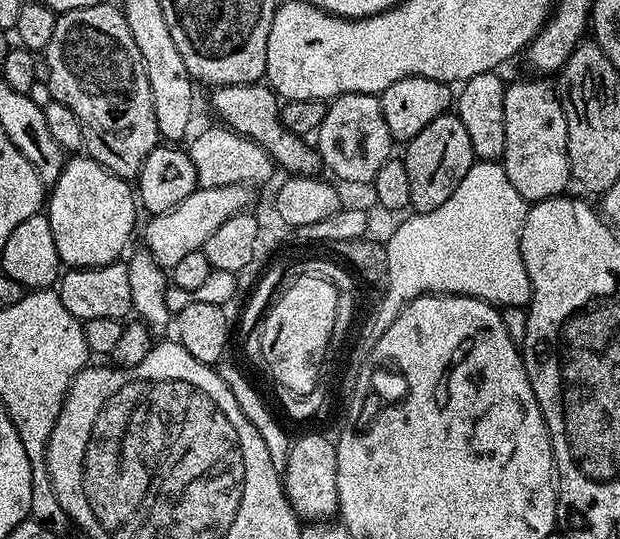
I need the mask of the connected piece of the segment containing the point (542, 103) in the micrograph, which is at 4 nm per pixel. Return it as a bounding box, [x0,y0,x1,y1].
[501,79,572,202]

